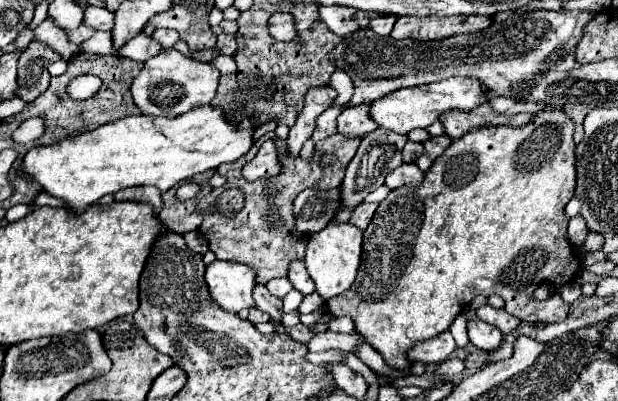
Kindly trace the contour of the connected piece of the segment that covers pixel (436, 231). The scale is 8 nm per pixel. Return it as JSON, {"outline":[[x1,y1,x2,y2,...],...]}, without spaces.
{"outline":[[544,109,540,113,536,113,536,117,532,117,532,121,528,121,522,127,510,127,510,125,498,125,498,127,476,127,472,131,468,131,466,135,462,135,460,139,454,139,450,143,450,147,432,163,432,167,424,173,424,179,420,185,402,185,394,191,390,191,390,195,378,205,368,229,364,231,364,263,360,265,356,283,344,291,344,295,338,295,336,299,328,299,328,309,334,317,342,317,348,315,354,319,356,323,356,331,364,335,366,343,374,349,378,349,378,353,384,357,384,361,400,371,410,369,410,363,404,359,404,351,408,351,408,347,412,347,412,343,430,339,440,335,442,331,446,331,452,321,456,319,456,315,460,315,468,303,476,297,476,295,500,295,508,307,508,313,512,313,514,317,520,317,522,321,540,321,544,307,540,301,534,299,534,291,544,285,544,283,552,283,554,293,552,293,552,323,564,321,570,305,562,301,560,297,560,287,566,285,568,281,572,281,578,275,580,269,580,257,576,255,574,247,568,241,568,217,564,213,566,203,574,197,574,187,576,187,576,143,572,141,574,135,574,123,572,119,568,119,568,115,560,109]]}

